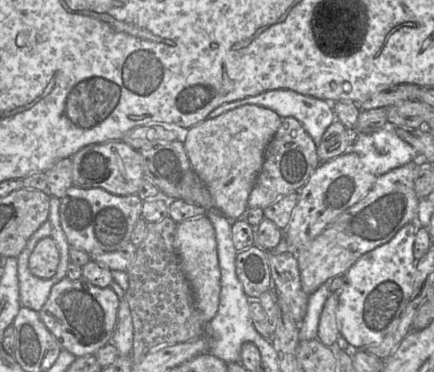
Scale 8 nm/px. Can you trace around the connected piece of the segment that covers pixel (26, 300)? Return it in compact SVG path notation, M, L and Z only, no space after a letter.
M46 220L29 238L26 246L17 257L20 304L22 307L30 308L36 312L39 312L46 303L51 288L63 278L67 277L58 278L56 281L54 281L54 277L41 279L34 276L29 270L29 257L34 247L42 238L51 236L51 233L52 226L50 222Z

